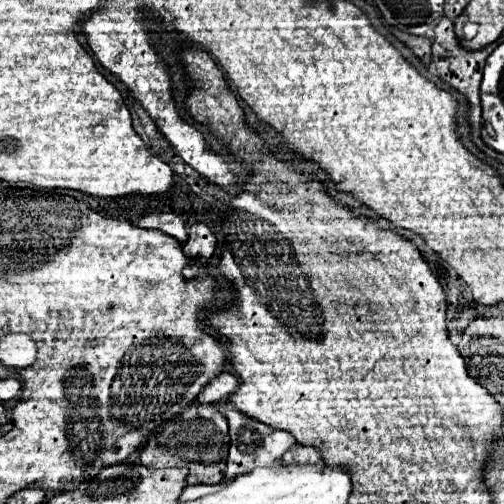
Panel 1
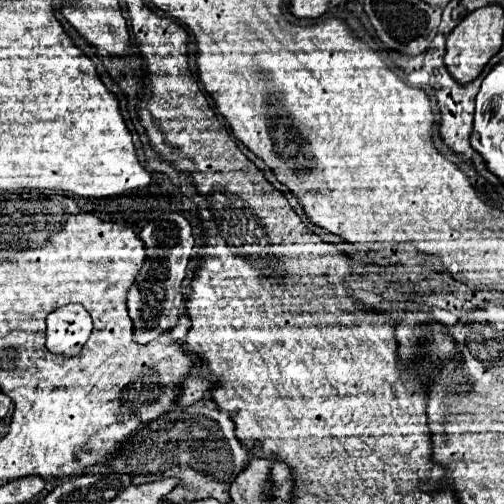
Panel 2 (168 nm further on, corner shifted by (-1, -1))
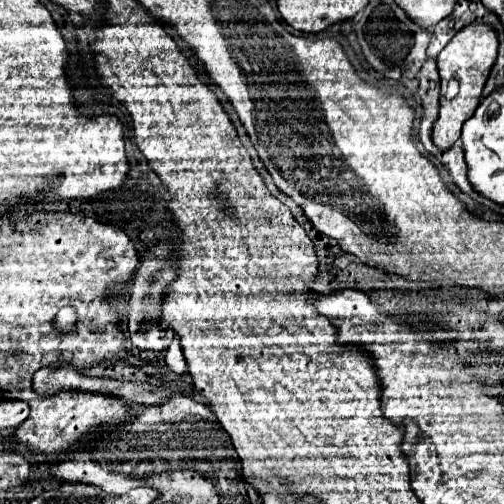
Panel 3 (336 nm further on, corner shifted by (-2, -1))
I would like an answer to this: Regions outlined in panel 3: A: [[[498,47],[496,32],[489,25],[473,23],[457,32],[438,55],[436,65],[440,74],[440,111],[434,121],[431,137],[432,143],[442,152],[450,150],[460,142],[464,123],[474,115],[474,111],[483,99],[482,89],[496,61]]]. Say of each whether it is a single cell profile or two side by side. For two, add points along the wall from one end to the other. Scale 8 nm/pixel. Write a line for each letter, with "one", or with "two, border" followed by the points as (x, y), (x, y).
A: one

